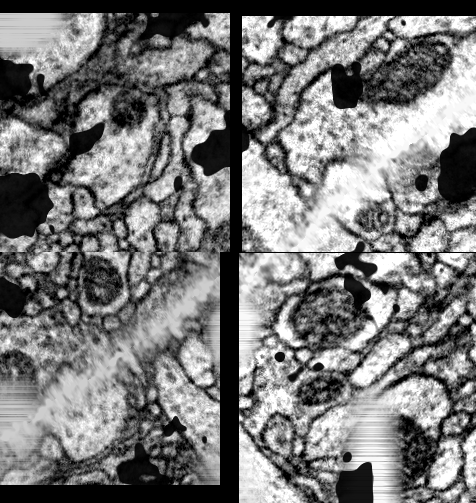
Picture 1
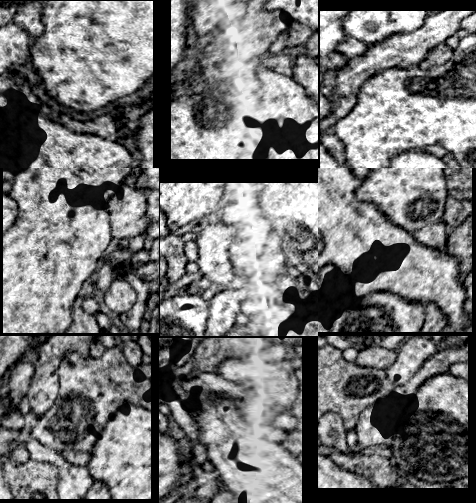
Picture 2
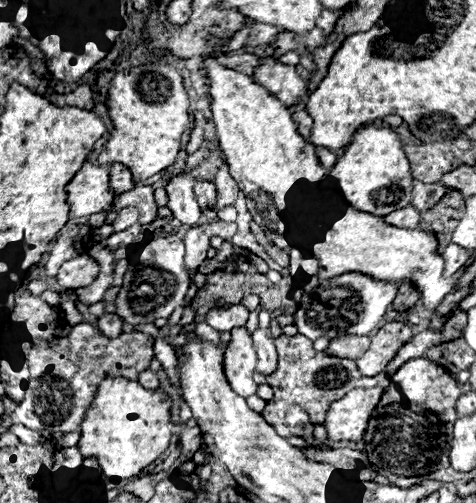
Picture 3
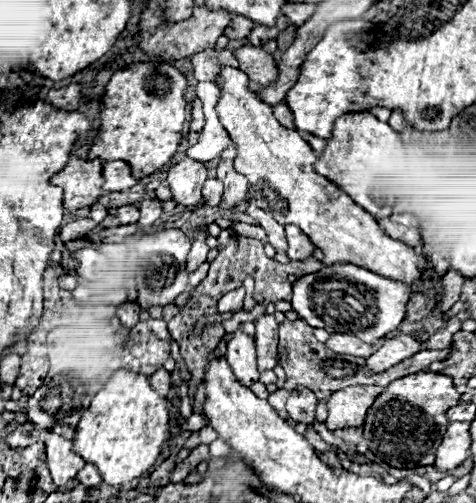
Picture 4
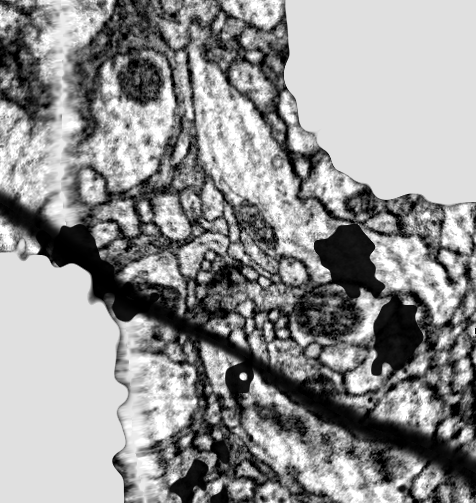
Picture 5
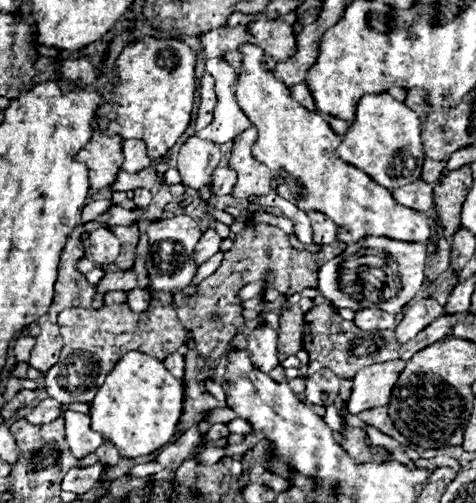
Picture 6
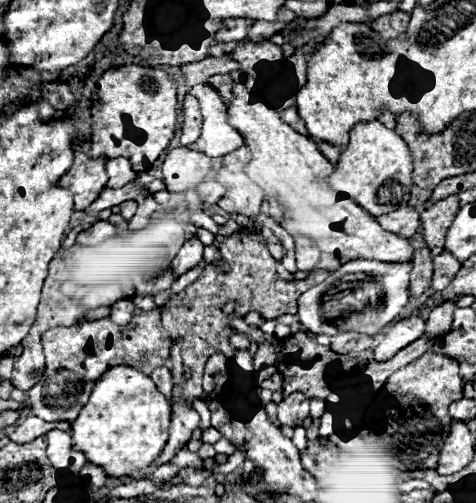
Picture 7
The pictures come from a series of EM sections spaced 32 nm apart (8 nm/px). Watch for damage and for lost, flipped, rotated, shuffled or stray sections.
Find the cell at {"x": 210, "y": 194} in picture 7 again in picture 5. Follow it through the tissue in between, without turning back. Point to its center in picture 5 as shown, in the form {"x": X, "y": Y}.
{"x": 191, "y": 202}

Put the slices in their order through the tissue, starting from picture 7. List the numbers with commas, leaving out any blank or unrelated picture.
7, 6, 4, 1, 2, 3, 5

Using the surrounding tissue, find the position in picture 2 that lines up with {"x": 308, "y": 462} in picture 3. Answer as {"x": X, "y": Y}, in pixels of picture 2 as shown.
{"x": 340, "y": 471}

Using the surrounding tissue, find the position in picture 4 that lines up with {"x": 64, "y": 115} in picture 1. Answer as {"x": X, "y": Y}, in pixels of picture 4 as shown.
{"x": 93, "y": 95}

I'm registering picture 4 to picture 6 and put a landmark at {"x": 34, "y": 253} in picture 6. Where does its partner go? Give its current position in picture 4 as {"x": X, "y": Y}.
{"x": 18, "y": 272}

